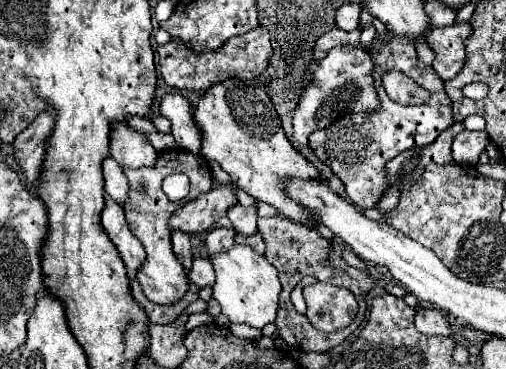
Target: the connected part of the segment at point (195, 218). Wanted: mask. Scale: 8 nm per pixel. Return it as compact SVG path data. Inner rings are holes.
M232 186L214 188L208 194L202 194L196 200L192 200L192 202L184 204L182 208L178 208L170 218L170 228L180 230L184 234L206 232L236 202L238 200L232 192Z

